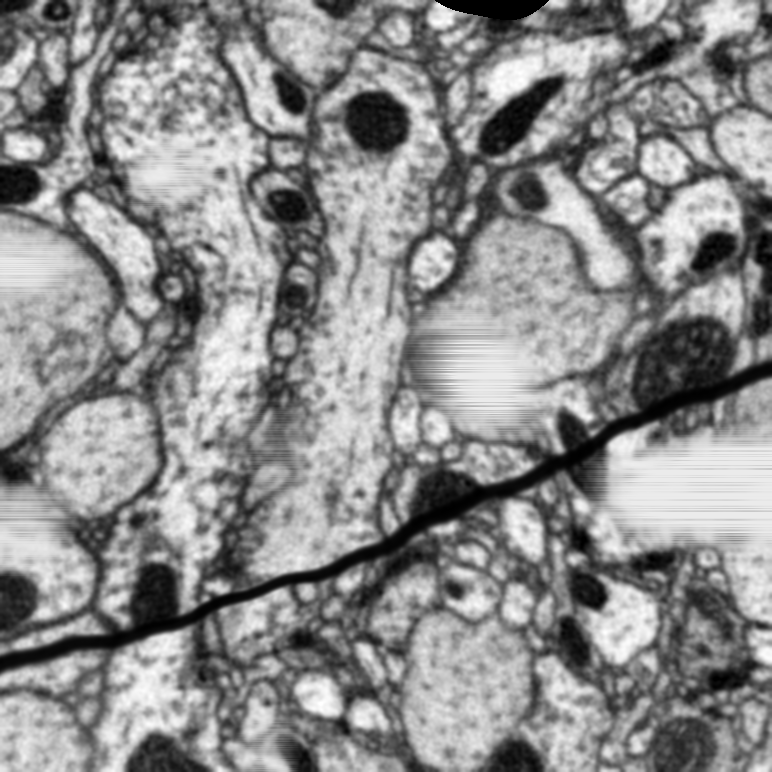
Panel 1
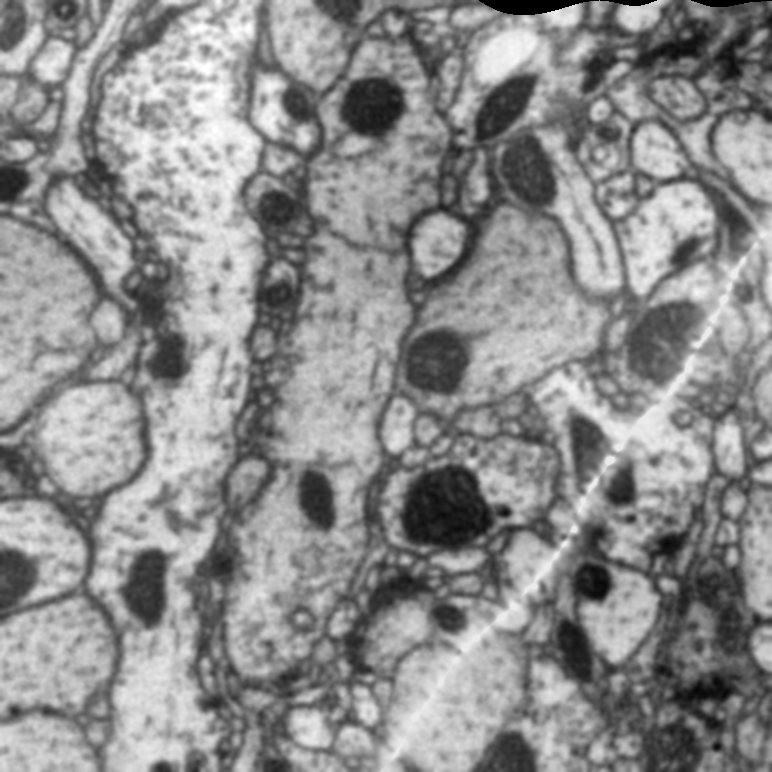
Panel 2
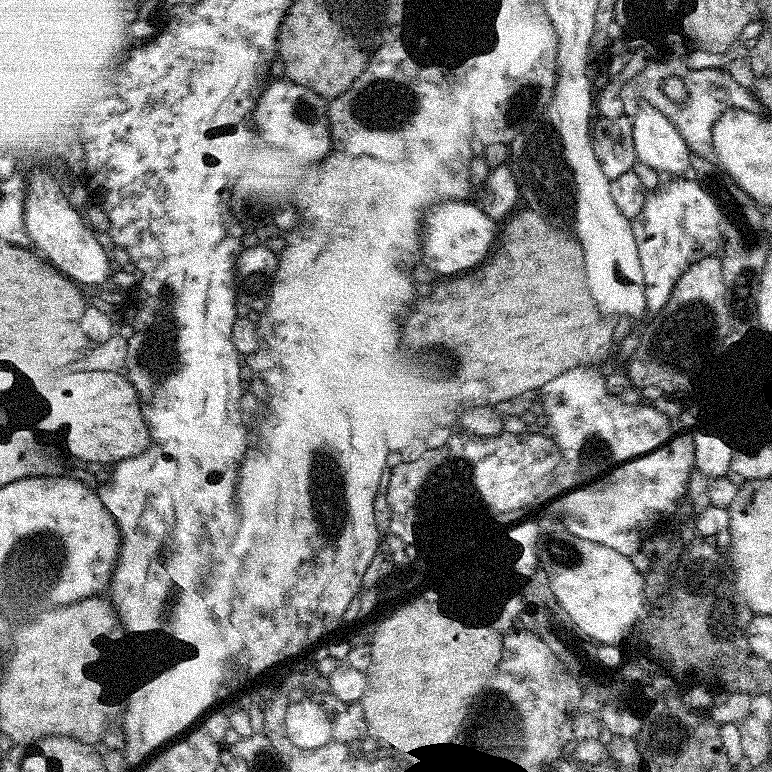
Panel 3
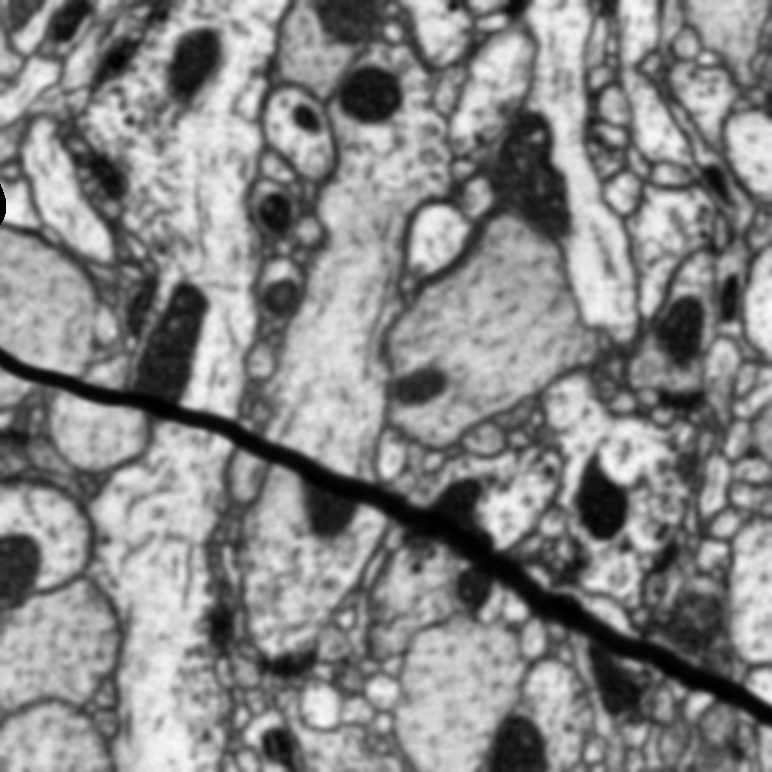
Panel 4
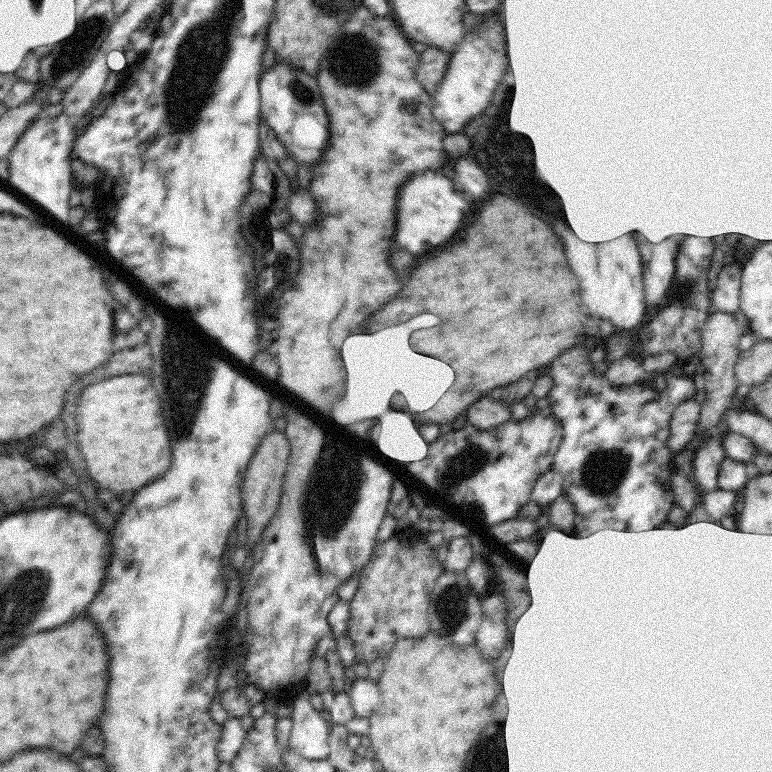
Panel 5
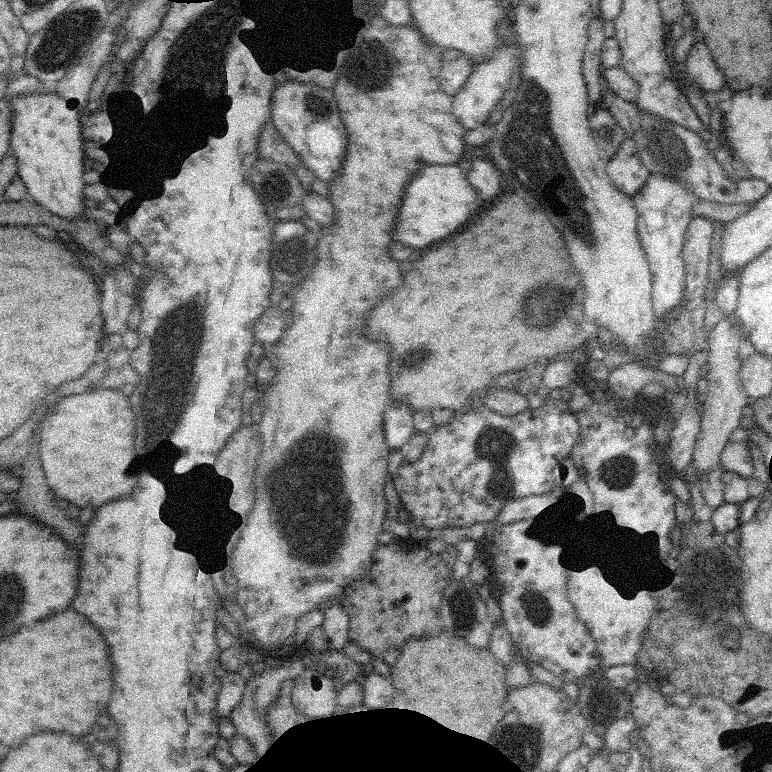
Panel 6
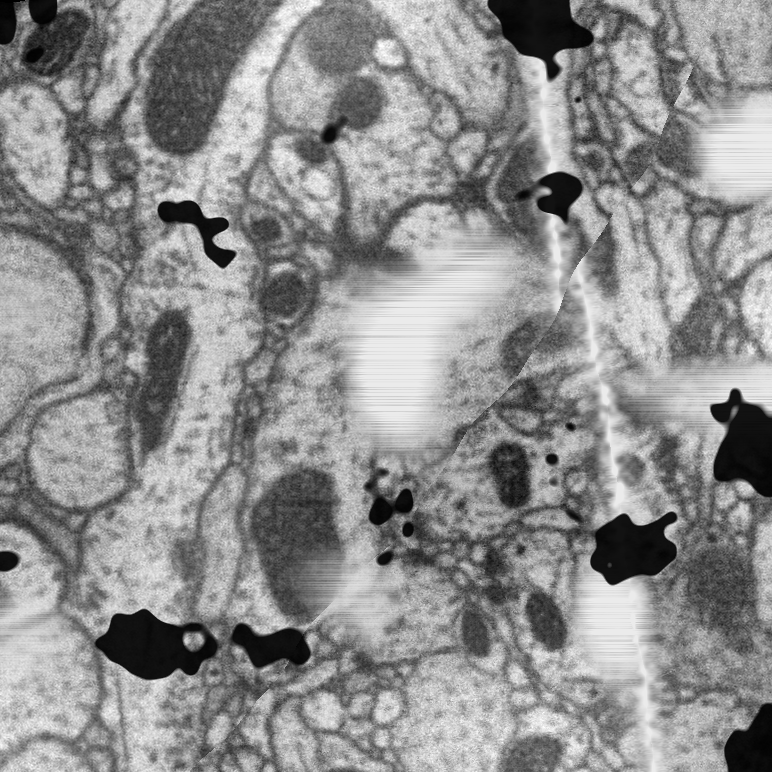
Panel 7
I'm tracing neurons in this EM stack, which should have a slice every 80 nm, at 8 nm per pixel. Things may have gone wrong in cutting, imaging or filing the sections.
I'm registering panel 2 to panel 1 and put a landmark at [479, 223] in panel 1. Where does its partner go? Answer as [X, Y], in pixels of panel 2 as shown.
[487, 204]

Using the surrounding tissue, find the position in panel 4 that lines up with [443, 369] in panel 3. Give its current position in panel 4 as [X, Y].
[437, 382]

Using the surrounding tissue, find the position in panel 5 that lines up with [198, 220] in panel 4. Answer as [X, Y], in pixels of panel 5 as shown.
[185, 240]

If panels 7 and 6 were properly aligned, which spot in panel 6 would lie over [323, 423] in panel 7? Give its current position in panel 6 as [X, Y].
[331, 383]

